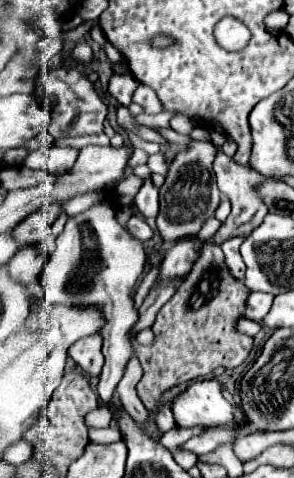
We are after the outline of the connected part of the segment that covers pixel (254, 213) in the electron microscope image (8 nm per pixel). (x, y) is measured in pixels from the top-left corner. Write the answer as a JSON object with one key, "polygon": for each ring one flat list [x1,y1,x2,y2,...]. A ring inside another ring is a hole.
{"polygon":[[218,151,218,155,216,155,214,173,216,173,216,179,218,179,218,189,220,189,222,193,226,193,226,197,228,197,230,203,232,203,232,213,230,213,228,219,222,223,222,227,216,231,216,235,214,235,210,241,204,241,204,243,222,245,224,241,228,241,228,239,232,239,232,237,246,237,256,225,262,223,262,219,264,219,264,215,268,213,268,209,266,209,266,205,256,197,254,185,258,185,258,183,264,181,266,177,258,175,258,173,252,171,250,167,238,165,232,157,224,155,222,151]]}

